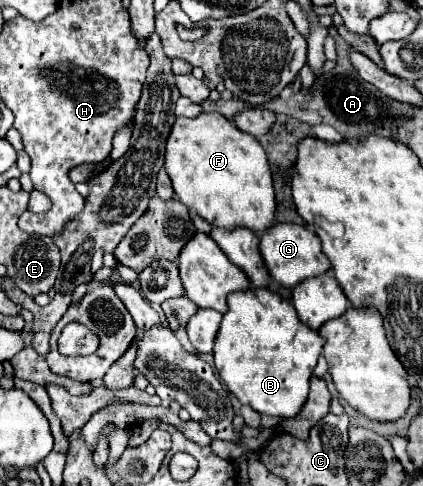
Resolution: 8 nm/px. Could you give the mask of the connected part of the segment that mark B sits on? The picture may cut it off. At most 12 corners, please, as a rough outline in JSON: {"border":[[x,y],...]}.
{"border":[[268,288],[228,296],[214,364],[258,414],[292,418],[324,338]]}

